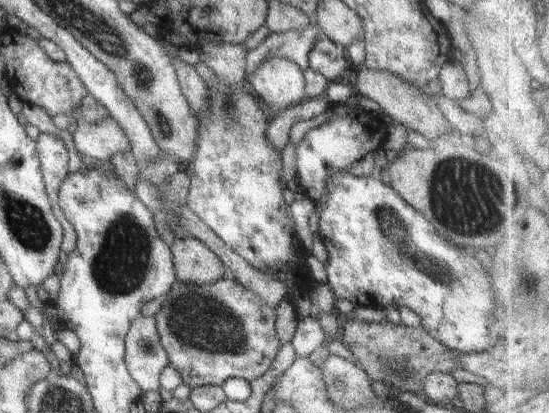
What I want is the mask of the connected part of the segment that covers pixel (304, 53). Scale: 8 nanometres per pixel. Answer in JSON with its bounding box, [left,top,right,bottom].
[245,20,323,75]

